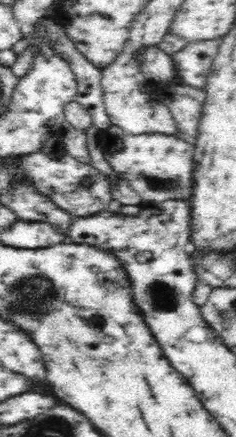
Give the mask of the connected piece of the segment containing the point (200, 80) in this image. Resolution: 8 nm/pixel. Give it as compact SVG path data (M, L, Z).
M216 39L192 40L186 47L171 55L175 75L182 84L204 89L212 61L218 53L218 43L220 41Z

